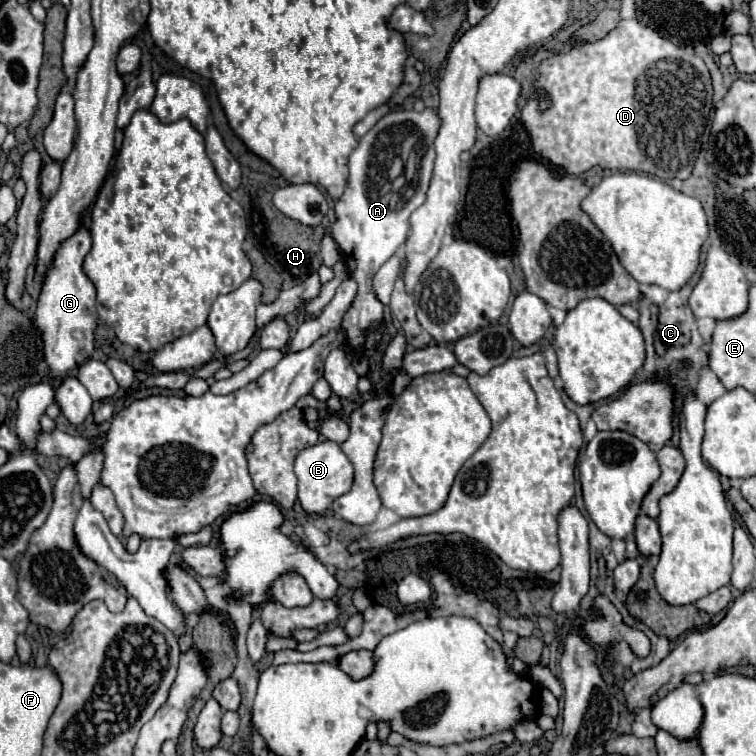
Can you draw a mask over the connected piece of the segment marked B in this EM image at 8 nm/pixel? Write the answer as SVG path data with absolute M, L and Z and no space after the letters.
M322 441L298 453L294 463L294 473L298 477L298 499L306 513L324 513L332 501L350 491L354 481L354 467L342 453L340 445L334 441Z

